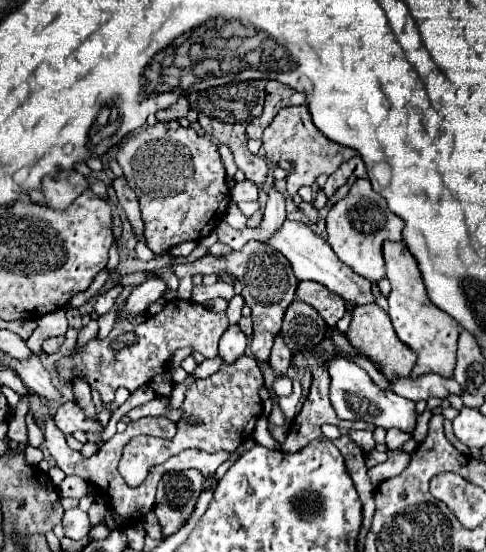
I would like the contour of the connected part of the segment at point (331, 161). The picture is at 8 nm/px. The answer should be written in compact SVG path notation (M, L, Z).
M287 106L277 112L273 122L263 132L263 148L267 152L267 160L281 162L287 160L293 164L293 174L287 178L287 192L295 196L301 186L311 186L319 174L333 174L345 160L355 156L353 148L341 146L327 136L323 136L311 120L307 106Z

